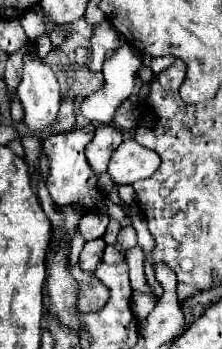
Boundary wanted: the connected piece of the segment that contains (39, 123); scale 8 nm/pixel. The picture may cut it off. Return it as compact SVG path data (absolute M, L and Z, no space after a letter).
M35 45L23 55L23 79L17 95L25 107L25 125L31 131L41 133L55 125L61 107L59 83L51 67L39 57Z

